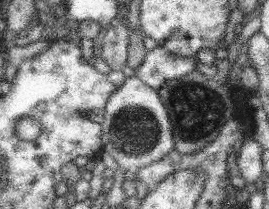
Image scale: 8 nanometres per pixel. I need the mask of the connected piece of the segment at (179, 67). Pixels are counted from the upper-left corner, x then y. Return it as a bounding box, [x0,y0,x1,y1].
[134,46,195,90]

